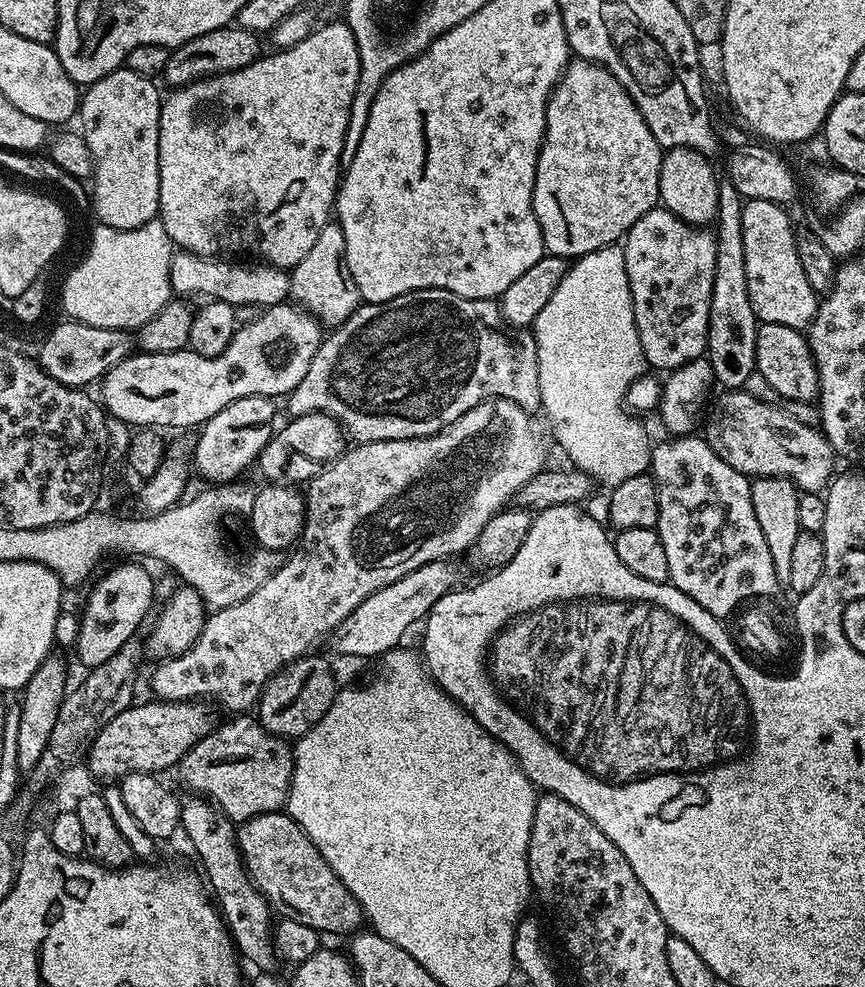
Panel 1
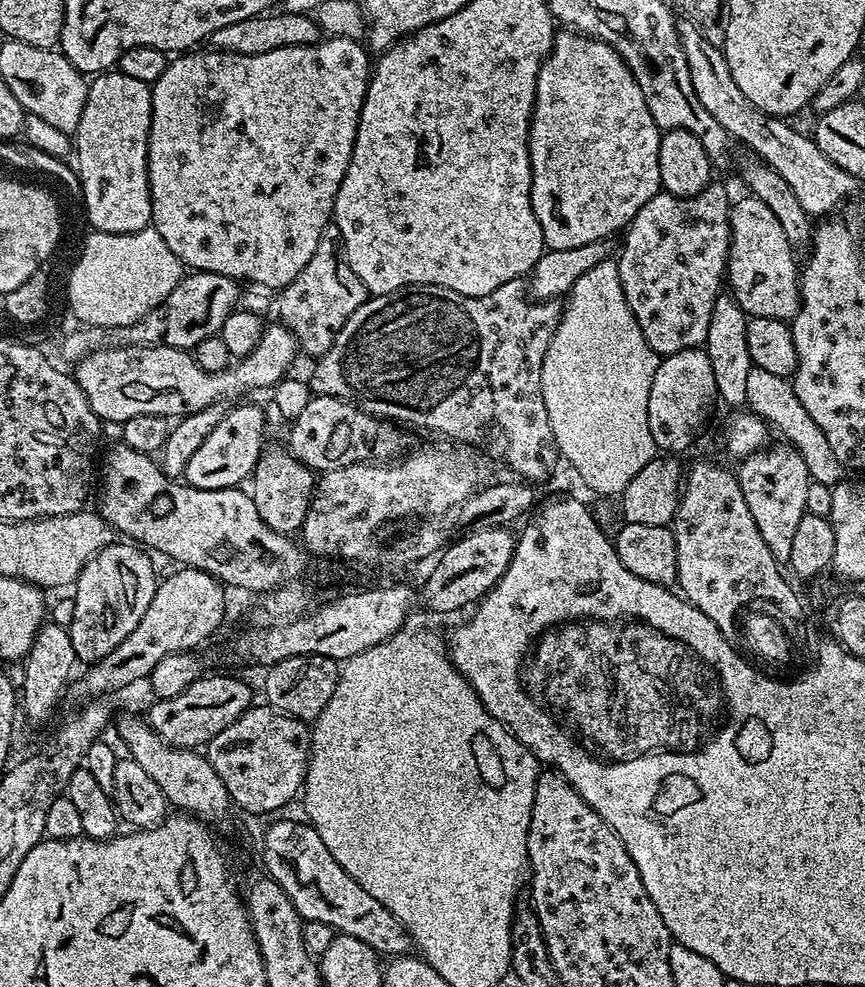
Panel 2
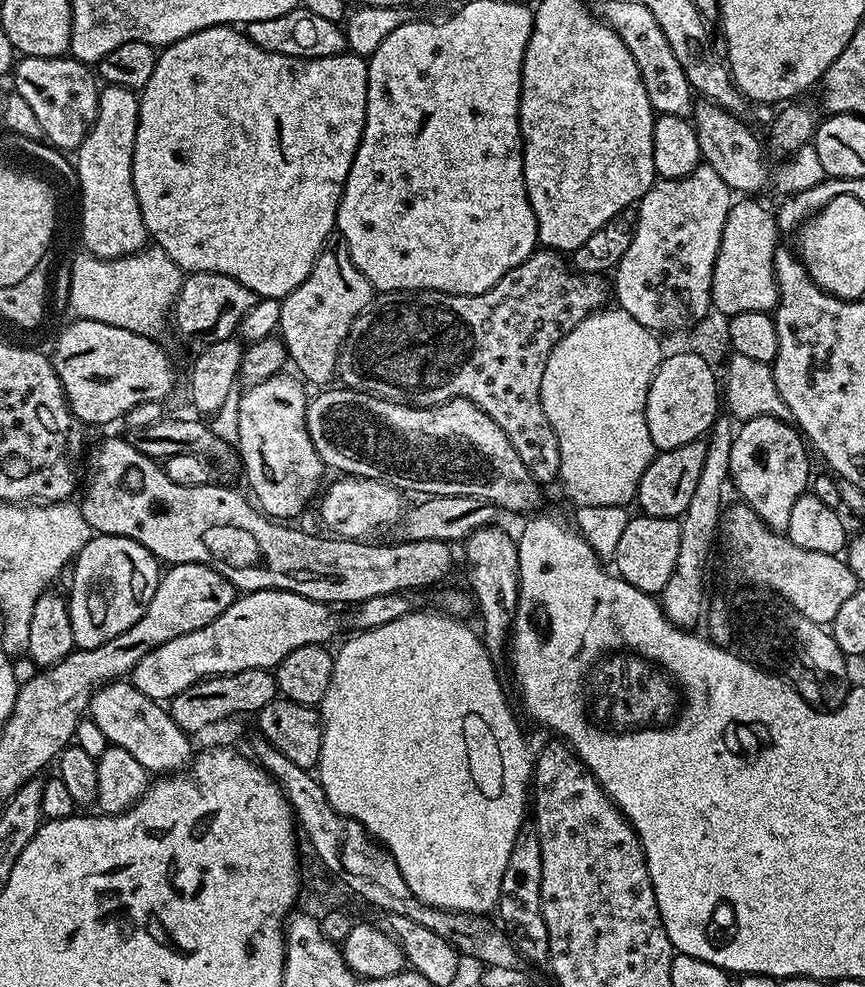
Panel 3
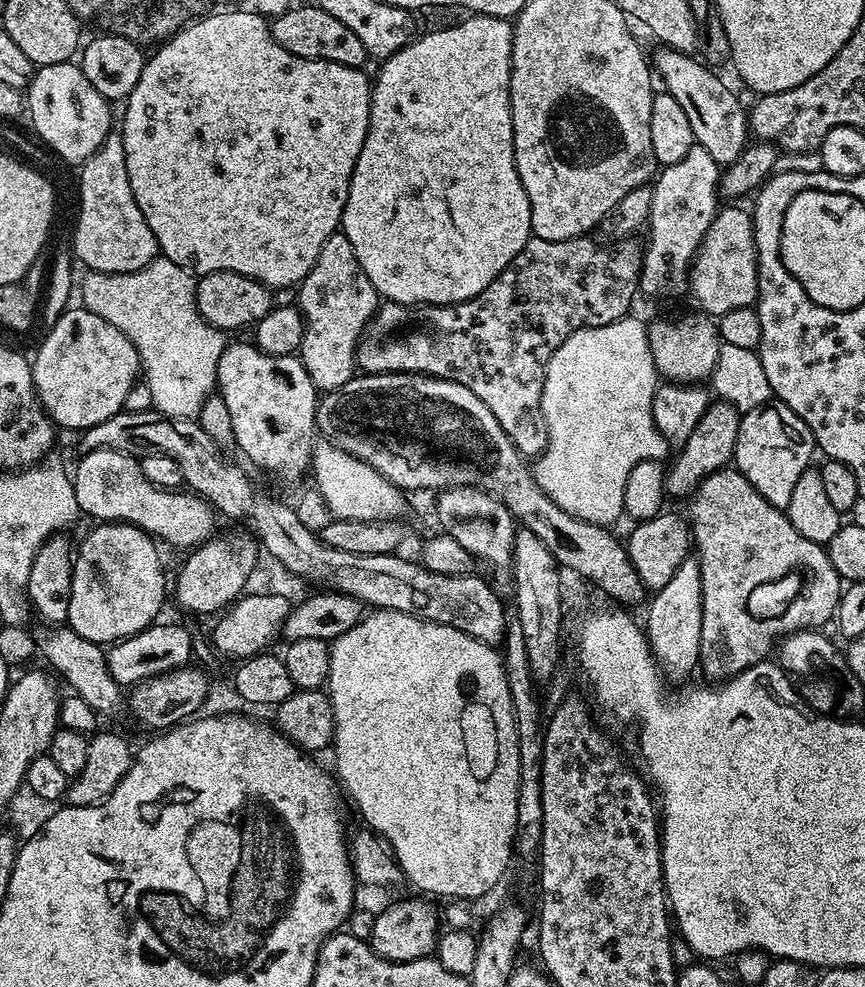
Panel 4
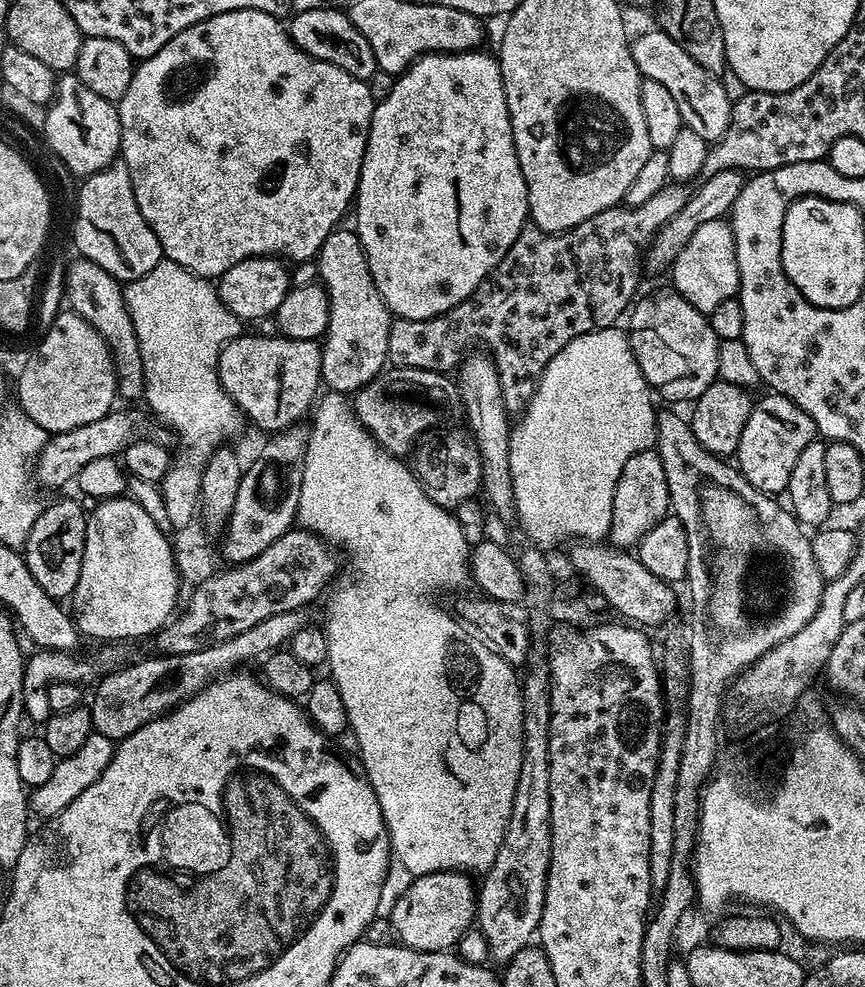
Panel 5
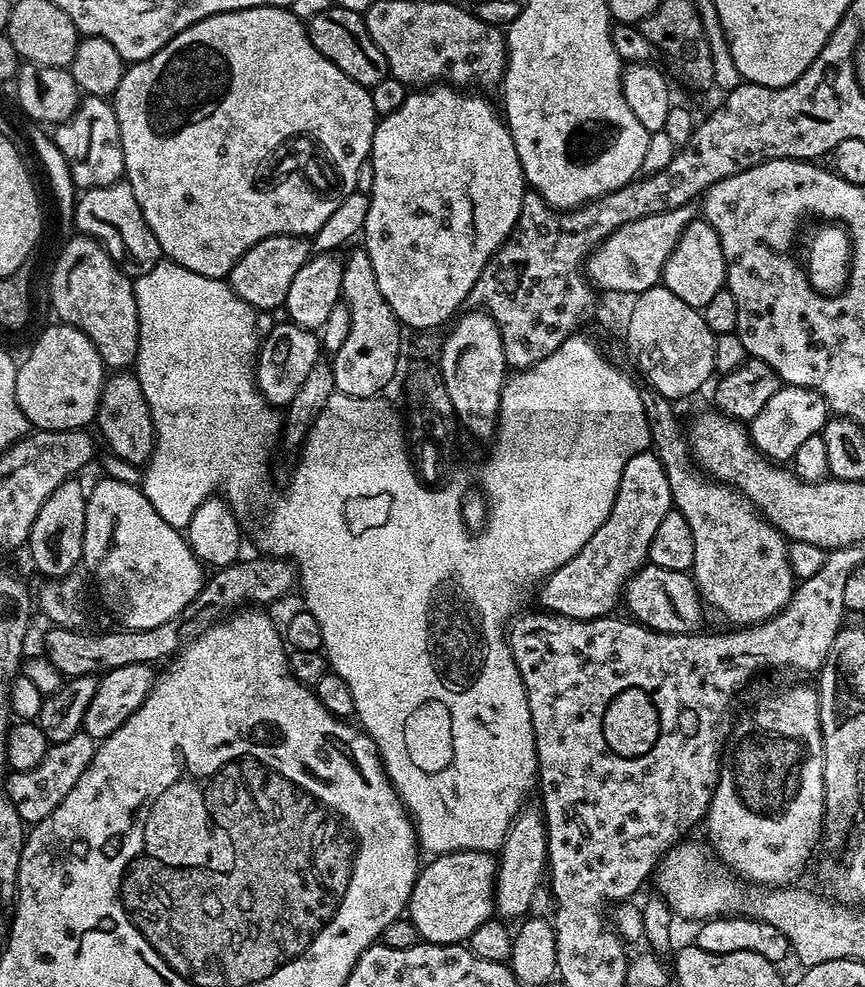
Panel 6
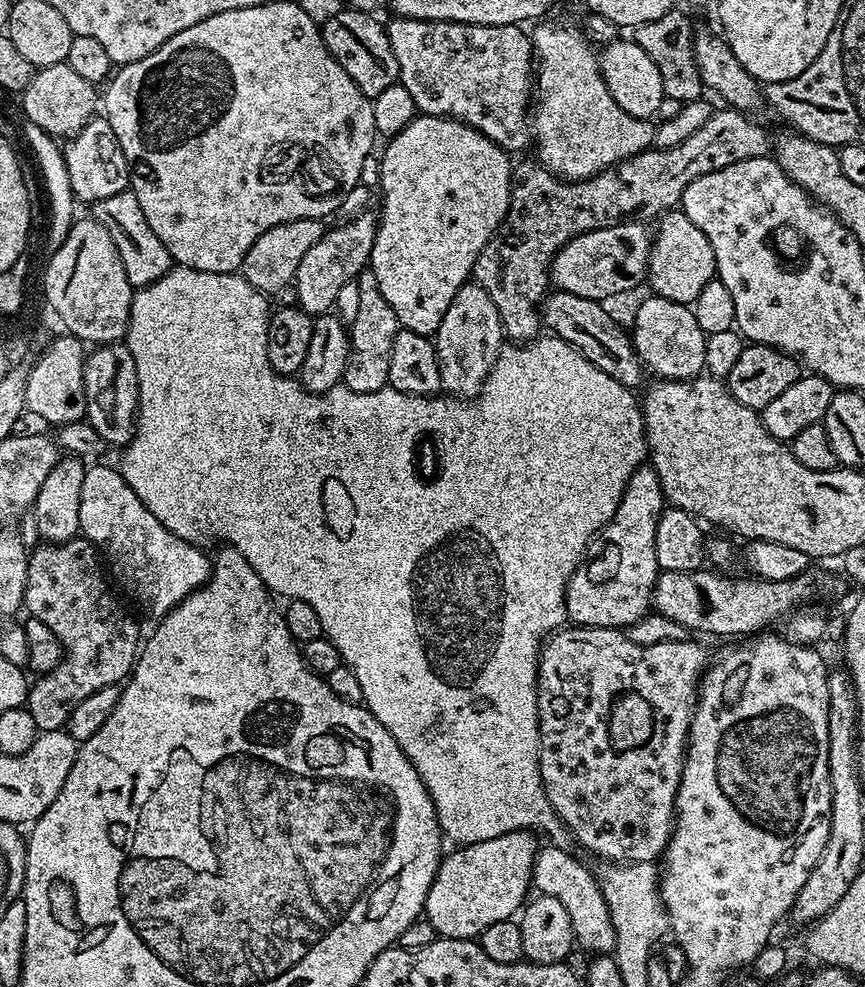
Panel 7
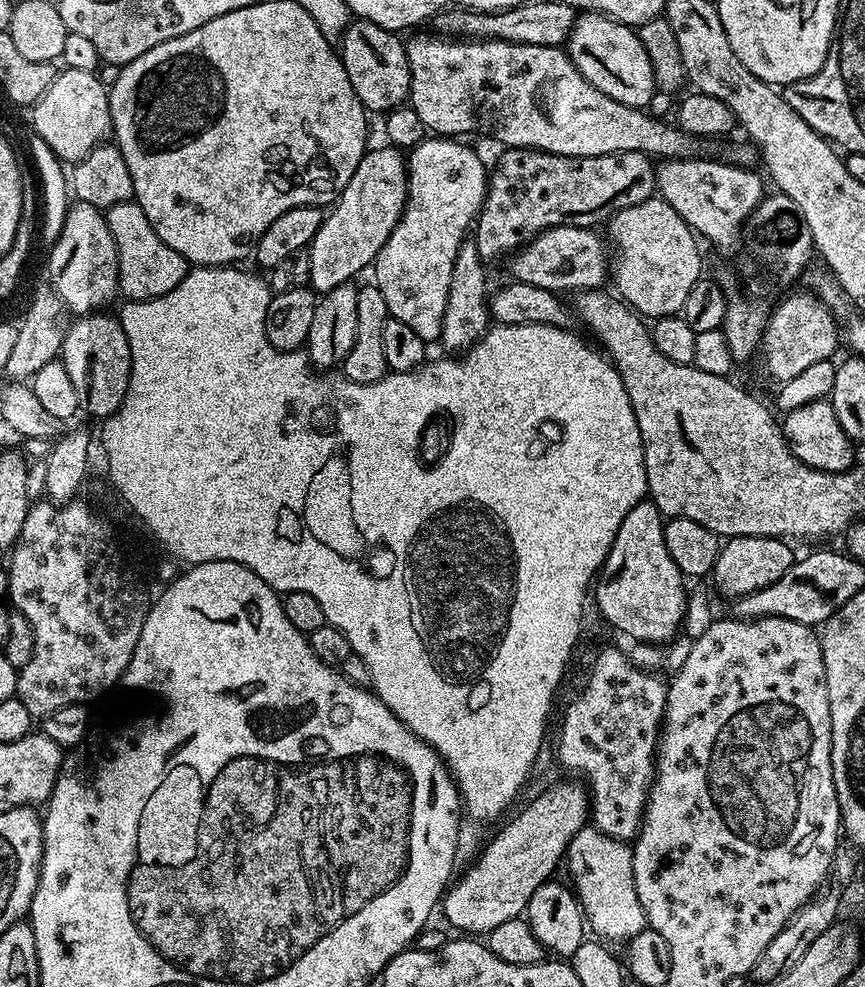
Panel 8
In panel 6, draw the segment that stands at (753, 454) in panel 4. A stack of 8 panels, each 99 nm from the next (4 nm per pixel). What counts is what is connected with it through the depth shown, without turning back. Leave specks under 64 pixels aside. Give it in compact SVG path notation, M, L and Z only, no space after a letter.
M784 384L751 420L752 445L773 462L791 461L798 454L798 446L802 446L806 438L823 433L824 424L829 418L828 403L822 398L822 394L802 386Z

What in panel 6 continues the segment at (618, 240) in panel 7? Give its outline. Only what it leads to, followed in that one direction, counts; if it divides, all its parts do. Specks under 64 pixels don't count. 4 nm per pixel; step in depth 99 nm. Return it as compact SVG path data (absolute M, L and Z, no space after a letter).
M683 204L670 210L662 210L658 214L650 214L646 218L638 218L634 222L626 222L614 230L599 244L586 261L586 275L601 293L608 291L630 291L635 293L650 290L661 283L664 267L678 246L678 238L686 230L691 220L697 219L698 212L692 204Z

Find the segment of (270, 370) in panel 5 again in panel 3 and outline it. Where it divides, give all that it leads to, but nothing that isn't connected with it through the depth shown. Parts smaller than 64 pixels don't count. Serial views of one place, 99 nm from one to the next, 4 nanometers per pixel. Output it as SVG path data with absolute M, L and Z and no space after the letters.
M277 374L256 384L249 383L240 401L238 396L235 401L234 444L260 512L274 521L292 522L295 516L303 514L312 495L314 500L321 491L320 479L326 473L326 465L314 450L314 442L308 433L309 393L304 393L305 385L295 375L284 375Z

